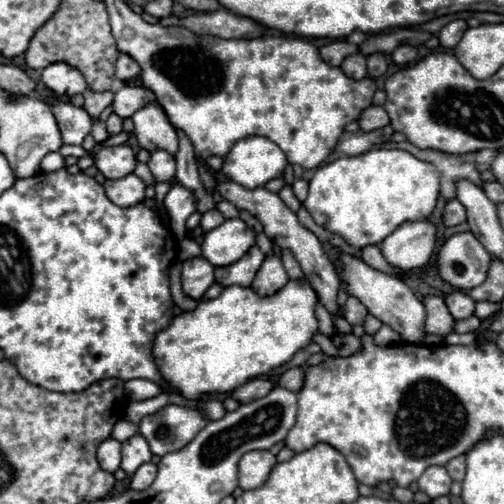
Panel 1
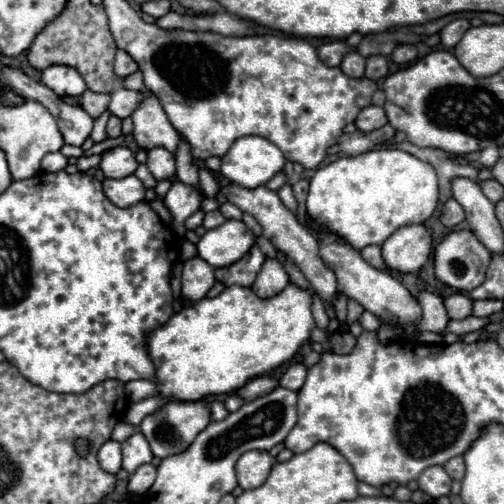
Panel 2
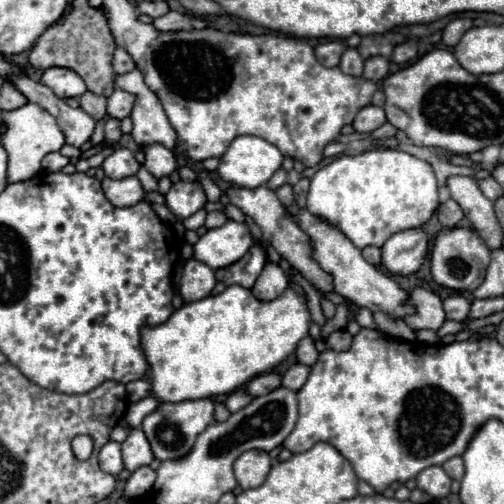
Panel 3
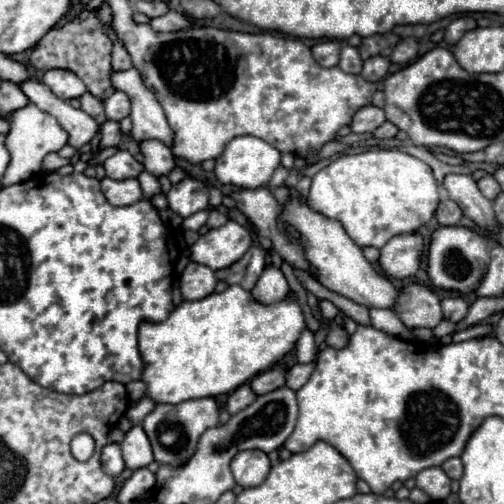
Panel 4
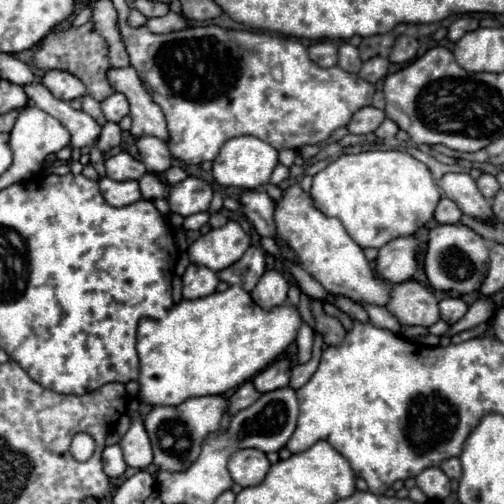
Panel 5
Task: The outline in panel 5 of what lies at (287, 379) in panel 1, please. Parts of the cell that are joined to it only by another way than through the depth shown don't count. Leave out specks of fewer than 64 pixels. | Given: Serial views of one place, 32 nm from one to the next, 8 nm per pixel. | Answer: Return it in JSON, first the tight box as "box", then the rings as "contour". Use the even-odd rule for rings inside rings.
{"box":[290,333,323,390],"contour":[[[316,333],[310,362],[306,362],[306,364],[298,364],[298,366],[294,366],[294,368],[292,368],[292,384],[290,384],[290,386],[292,386],[294,390],[298,390],[300,386],[304,386],[304,384],[310,380],[310,376],[316,372],[318,362],[320,362],[320,358],[322,356],[323,344],[322,335]]]}

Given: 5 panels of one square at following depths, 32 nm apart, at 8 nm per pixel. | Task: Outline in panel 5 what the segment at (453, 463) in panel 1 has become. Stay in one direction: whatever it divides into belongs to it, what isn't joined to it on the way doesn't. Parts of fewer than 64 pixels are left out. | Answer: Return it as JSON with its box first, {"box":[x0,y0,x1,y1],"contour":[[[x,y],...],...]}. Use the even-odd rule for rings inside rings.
{"box":[440,458,460,478],"contour":[[[448,458],[440,464],[440,470],[448,476],[448,478],[460,478],[460,460],[458,458]]]}

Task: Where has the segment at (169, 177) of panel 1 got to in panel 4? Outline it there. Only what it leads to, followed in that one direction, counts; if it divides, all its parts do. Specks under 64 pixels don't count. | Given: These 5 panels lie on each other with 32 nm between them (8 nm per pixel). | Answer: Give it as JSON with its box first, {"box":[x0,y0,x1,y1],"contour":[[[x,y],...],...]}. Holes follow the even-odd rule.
{"box":[140,140,176,176],"contour":[[[142,140],[140,152],[144,156],[144,168],[154,176],[168,174],[176,166],[172,150],[160,140]]]}

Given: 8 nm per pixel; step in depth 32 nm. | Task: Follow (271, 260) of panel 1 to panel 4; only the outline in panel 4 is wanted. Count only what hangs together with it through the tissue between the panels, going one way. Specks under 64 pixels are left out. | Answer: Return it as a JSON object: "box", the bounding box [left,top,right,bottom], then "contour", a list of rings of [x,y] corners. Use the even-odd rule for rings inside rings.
{"box":[252,266,290,304],"contour":[[[274,266],[266,268],[260,276],[260,280],[256,282],[256,286],[252,288],[252,296],[260,304],[282,302],[282,300],[286,300],[288,292],[290,292],[290,288],[288,288],[284,274]]]}

